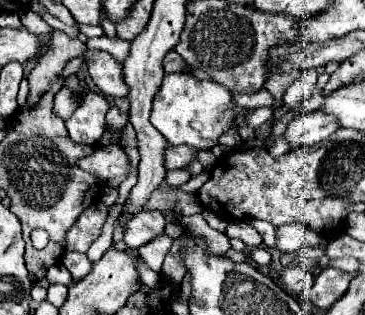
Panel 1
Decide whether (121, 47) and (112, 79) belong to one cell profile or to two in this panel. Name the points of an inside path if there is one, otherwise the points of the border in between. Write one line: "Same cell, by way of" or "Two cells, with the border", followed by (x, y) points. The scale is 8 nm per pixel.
Two cells, with the border (87, 49), (98, 49), (109, 52), (118, 62), (121, 63)

